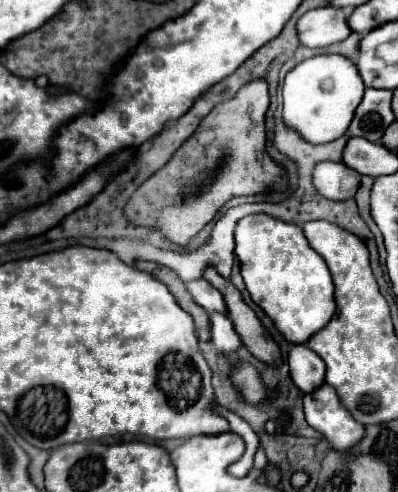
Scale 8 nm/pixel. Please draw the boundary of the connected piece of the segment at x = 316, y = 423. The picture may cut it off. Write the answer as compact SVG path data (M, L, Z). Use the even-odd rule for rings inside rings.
M329 384L305 394L303 406L307 424L321 432L333 450L345 452L363 440L365 426L339 404L339 398Z

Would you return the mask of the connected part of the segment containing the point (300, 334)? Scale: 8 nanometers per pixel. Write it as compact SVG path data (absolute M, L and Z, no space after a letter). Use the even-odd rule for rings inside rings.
M267 214L245 216L239 220L235 228L235 244L235 254L241 262L241 276L251 294L251 300L273 320L275 328L287 342L305 344L315 332L319 332L331 320L331 316L335 314L335 300L329 268L321 260L321 256L309 246L299 226L281 222Z

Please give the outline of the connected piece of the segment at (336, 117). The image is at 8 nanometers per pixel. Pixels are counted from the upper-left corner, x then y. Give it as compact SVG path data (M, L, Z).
M321 54L297 64L283 82L283 120L307 142L325 144L347 134L355 108L365 92L365 84L355 64L337 54Z

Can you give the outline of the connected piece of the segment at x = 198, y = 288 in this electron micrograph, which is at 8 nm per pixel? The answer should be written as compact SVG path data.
M195 280L187 284L189 294L193 296L193 300L203 306L207 312L219 312L219 314L227 314L227 306L223 302L223 296L219 294L219 290L215 290L211 284L207 284L207 280Z

